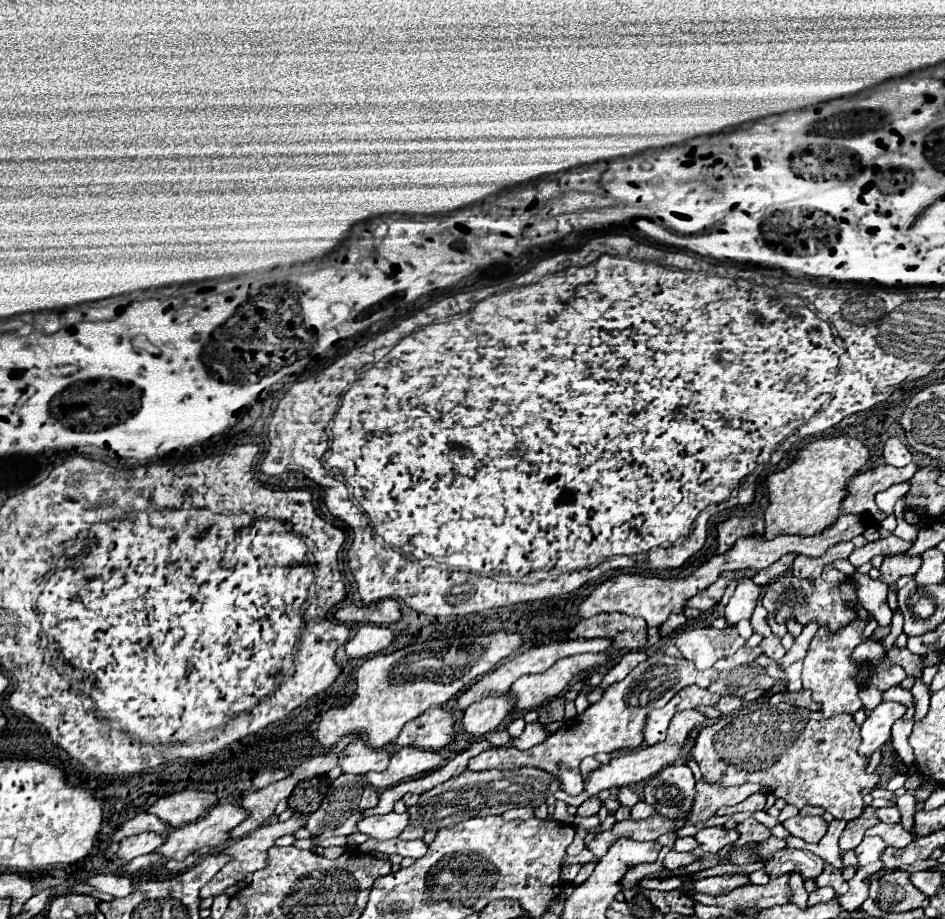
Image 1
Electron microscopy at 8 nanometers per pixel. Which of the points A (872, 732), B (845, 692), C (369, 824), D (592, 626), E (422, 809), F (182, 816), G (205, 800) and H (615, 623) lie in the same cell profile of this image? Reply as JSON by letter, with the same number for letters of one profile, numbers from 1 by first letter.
{"A":1,"B":2,"C":3,"D":4,"E":5,"F":6,"G":6,"H":4}

